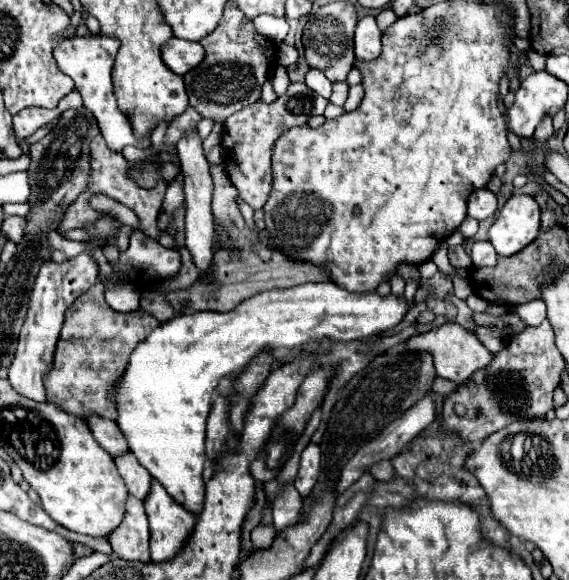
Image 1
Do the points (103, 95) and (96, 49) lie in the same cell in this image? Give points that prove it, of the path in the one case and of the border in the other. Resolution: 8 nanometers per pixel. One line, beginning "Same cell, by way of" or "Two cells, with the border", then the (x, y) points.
Same cell, by way of (101, 88), (82, 61)

